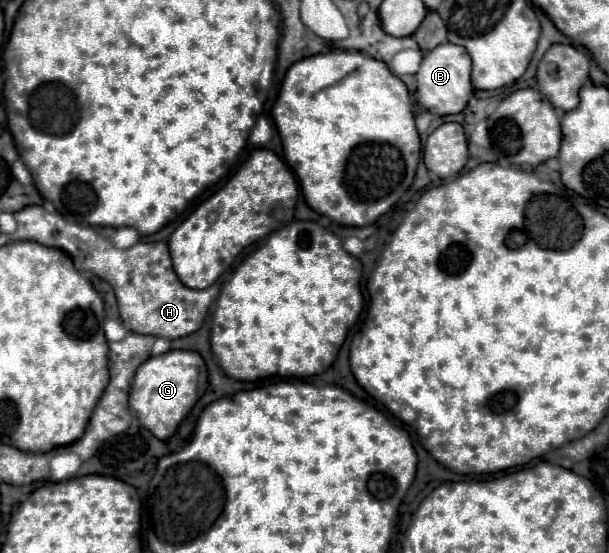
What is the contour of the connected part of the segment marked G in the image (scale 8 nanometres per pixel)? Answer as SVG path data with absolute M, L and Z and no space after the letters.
M170 350L140 364L140 370L136 370L130 390L130 410L136 412L140 424L156 438L170 438L182 418L206 392L206 386L208 376L202 356L192 350Z

